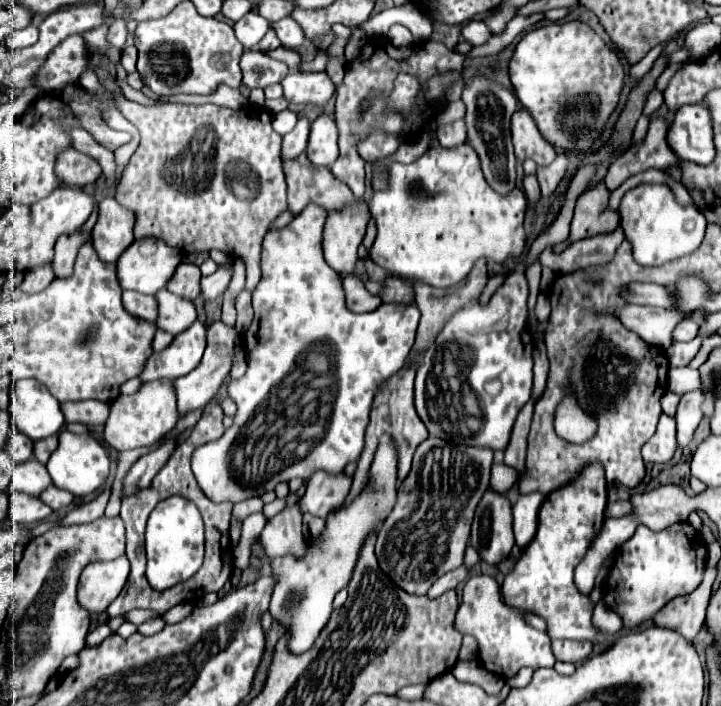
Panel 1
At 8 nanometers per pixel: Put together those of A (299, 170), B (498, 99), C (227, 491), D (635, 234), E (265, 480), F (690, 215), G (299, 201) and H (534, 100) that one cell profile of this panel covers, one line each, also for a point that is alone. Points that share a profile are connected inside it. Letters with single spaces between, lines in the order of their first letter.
A G
B
C E
D F
H

